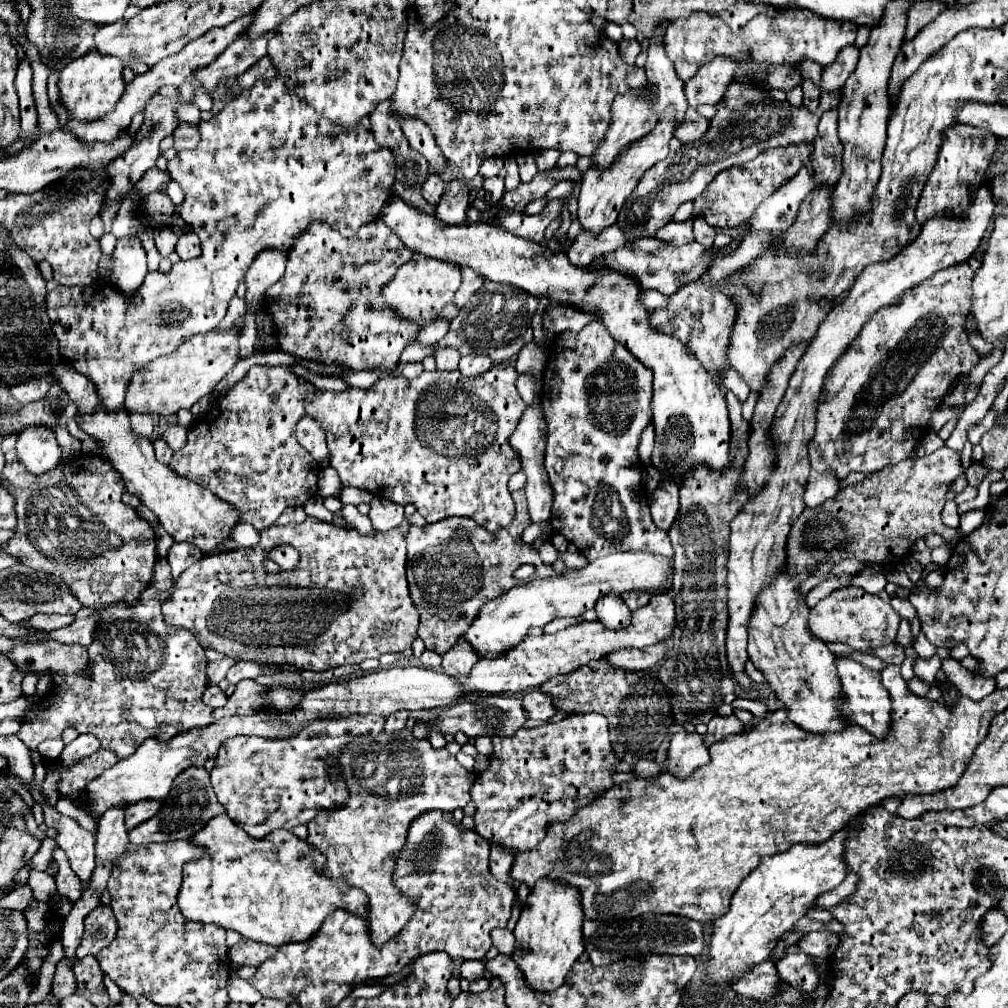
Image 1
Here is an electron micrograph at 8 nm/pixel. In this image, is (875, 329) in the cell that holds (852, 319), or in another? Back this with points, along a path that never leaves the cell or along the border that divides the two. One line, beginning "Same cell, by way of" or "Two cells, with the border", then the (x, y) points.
Two cells, with the border (849, 348), (863, 330), (863, 325), (866, 325), (867, 321), (870, 321), (871, 317), (879, 309), (889, 305)

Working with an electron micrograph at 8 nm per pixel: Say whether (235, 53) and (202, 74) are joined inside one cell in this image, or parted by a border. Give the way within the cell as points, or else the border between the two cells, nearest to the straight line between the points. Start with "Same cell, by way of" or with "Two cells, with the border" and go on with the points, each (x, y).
Same cell, by way of (218, 65)

